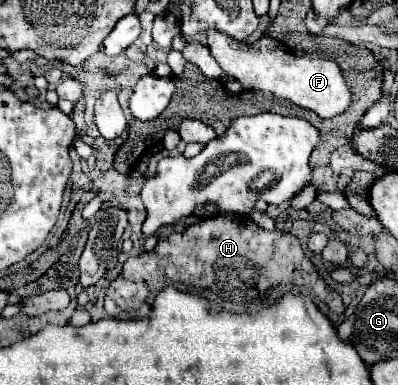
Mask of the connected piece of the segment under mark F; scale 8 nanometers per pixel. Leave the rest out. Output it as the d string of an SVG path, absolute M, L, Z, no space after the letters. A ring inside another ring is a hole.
M214 30L208 34L208 48L218 62L218 66L232 78L236 78L244 90L262 90L272 92L278 98L290 100L292 104L316 112L320 118L334 118L346 112L352 104L352 92L344 82L342 68L334 60L326 58L304 58L294 56L286 50L284 44L272 38L260 38L252 44L234 40L226 34Z

